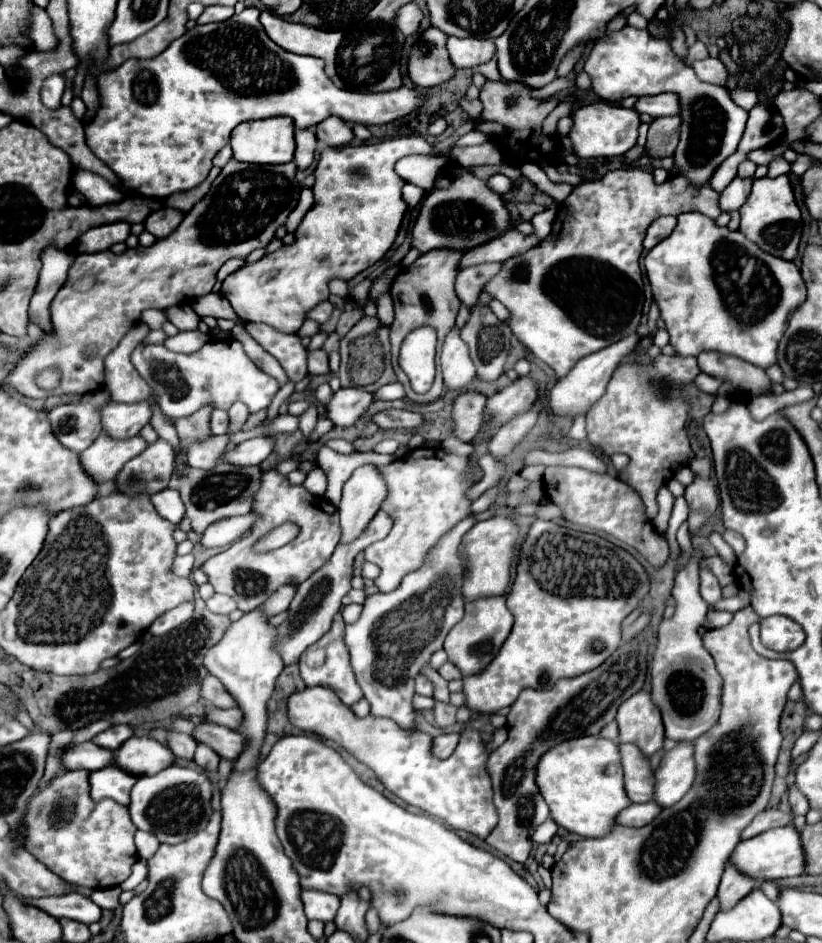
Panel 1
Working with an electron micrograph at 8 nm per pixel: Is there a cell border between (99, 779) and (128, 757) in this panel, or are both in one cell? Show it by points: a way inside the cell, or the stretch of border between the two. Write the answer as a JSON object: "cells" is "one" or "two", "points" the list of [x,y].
{"cells":"two","points":[[113,763],[115,765],[123,767],[123,769],[127,770],[130,774],[134,774],[134,776],[139,777]]}

